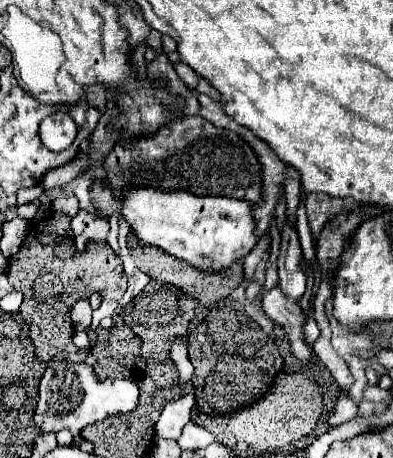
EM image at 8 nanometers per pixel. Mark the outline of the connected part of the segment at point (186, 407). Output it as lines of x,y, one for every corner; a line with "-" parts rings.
193,393
179,397
177,401
169,403
163,411
159,421
155,423
155,433
165,439
179,439
183,427
191,421
191,409
195,405

